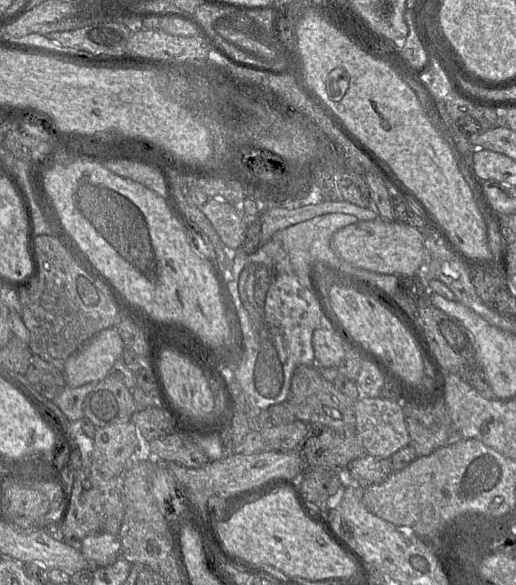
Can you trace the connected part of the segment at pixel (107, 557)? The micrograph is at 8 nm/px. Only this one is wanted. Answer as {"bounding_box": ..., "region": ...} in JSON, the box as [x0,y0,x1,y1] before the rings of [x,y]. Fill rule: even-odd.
{"bounding_box":[80,532,121,567],"region":[[[103,532],[85,537],[80,551],[95,567],[107,567],[119,557],[121,547],[118,535]]]}

